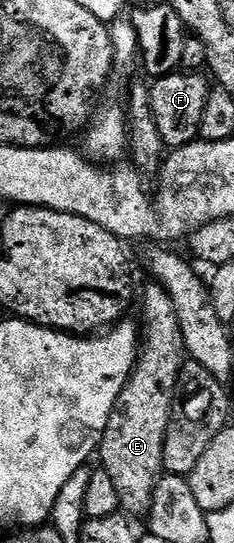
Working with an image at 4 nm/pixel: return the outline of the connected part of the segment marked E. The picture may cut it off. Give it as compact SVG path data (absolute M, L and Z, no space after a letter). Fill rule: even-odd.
M157 284L150 285L141 290L143 322L139 361L97 442L97 458L103 461L100 462L101 468L117 488L120 507L132 516L150 515L155 489L160 478L164 477L165 436L185 365L181 324L177 324L173 302Z

